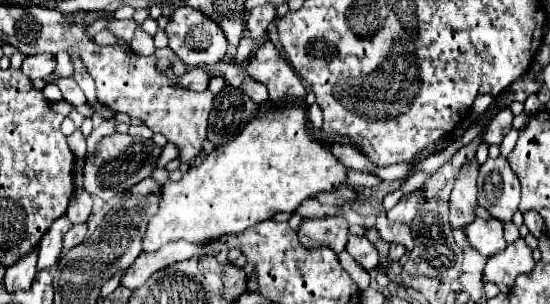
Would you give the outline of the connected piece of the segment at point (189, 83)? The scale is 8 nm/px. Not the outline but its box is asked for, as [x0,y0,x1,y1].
[166,67,210,91]

